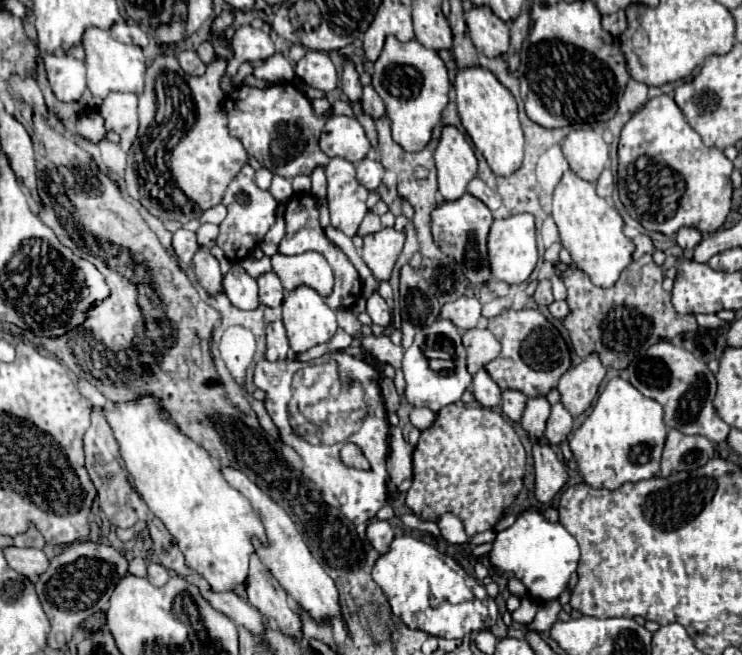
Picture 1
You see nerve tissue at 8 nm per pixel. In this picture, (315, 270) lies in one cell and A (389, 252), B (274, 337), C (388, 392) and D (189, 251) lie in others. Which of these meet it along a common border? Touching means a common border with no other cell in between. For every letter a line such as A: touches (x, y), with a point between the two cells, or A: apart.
A: apart
B: apart
C: apart
D: apart

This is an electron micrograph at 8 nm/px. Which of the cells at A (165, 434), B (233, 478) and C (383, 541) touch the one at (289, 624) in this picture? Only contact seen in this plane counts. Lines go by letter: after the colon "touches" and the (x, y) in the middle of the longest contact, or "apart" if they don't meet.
A: touches (248, 570)
B: touches (273, 576)
C: apart

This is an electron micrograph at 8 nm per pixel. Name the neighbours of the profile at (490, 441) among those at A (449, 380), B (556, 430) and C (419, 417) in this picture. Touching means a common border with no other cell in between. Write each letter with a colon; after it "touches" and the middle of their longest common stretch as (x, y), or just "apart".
A: touches (444, 407)
B: apart
C: touches (430, 424)

